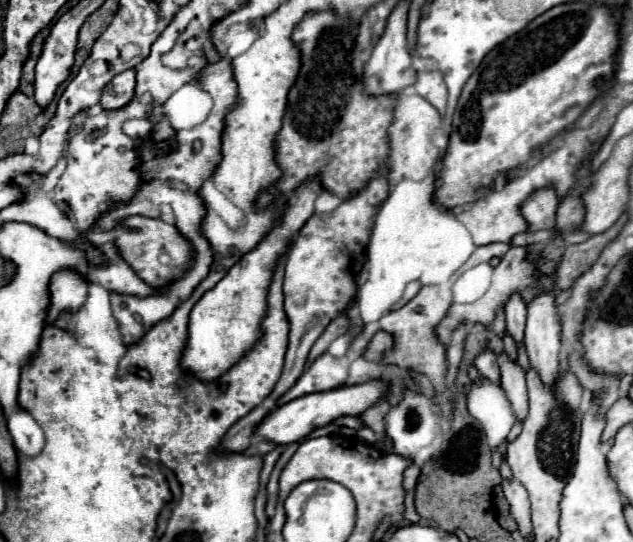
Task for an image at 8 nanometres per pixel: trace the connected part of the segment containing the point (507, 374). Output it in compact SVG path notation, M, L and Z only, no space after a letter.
M506 353L498 355L498 363L500 363L500 371L502 371L502 389L506 391L506 397L510 399L510 407L518 419L506 439L508 443L512 443L518 437L518 431L522 431L522 421L526 419L526 411L528 411L526 379L524 379L524 371L520 369L520 365L512 363L506 357Z

